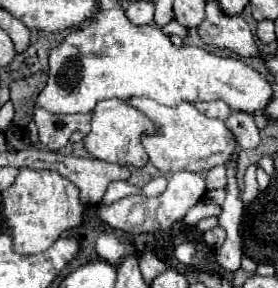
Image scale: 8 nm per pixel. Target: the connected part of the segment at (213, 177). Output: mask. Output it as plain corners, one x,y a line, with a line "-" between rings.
215,166
209,172
205,172
205,182
207,182
207,190
225,188
225,184
227,184
227,180
225,180
225,166

